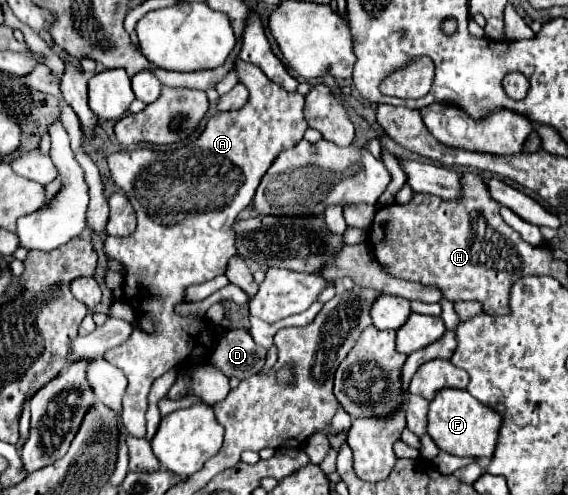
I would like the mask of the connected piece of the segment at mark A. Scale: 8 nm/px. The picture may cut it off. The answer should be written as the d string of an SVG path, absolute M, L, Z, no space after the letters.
M236 60L236 72L240 74L240 82L246 88L250 88L248 104L236 112L220 112L208 118L206 128L196 140L196 144L174 152L138 148L138 150L126 150L126 152L116 152L108 156L108 166L114 182L126 192L128 200L136 210L138 228L134 234L126 238L108 238L108 246L104 246L104 252L108 260L122 264L126 270L124 284L122 284L124 300L132 306L138 306L134 310L138 310L140 316L148 316L154 322L154 332L144 332L140 326L134 326L130 338L124 344L104 354L104 360L120 368L128 378L128 388L122 400L122 422L124 422L124 430L138 438L144 438L146 434L144 414L146 414L148 392L152 388L152 382L158 376L166 374L168 370L174 370L174 368L178 368L180 372L186 370L190 374L190 386L186 396L196 396L206 404L218 404L230 392L230 378L222 374L210 360L210 350L214 348L214 342L216 342L214 326L208 320L202 320L192 314L178 316L174 314L174 306L186 302L188 286L202 284L206 280L212 280L224 274L230 256L236 254L234 232L232 232L232 224L236 216L252 202L260 180L266 174L266 170L272 166L274 158L282 150L290 150L294 144L298 144L308 128L302 114L304 96L300 92L286 94L276 82L270 82L270 78L266 78L266 74L262 74L258 66L252 66L242 60Z

